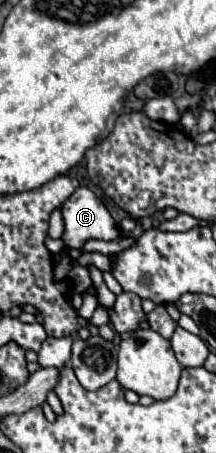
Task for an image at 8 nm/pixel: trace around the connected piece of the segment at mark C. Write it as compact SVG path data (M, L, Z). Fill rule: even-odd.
M79 187L65 203L63 203L63 219L65 233L63 241L71 249L81 249L89 239L119 239L121 231L97 195Z

